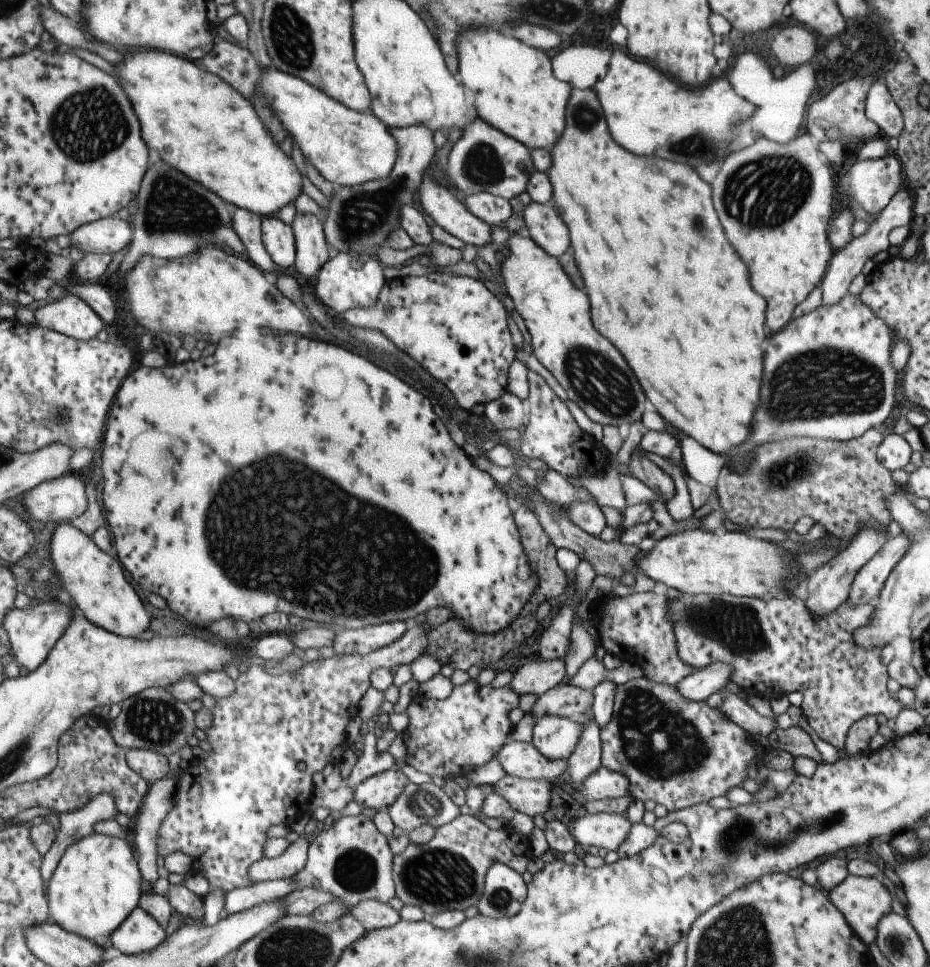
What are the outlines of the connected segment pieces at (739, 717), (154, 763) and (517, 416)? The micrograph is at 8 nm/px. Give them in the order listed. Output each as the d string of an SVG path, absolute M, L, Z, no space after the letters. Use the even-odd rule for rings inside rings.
M726 688L717 692L721 696L722 704L720 711L731 722L740 726L745 732L751 735L759 734L766 736L773 730L773 718L761 716L755 710L751 710L744 699L744 695L729 693Z
M126 749L124 757L129 770L139 773L147 786L156 780L165 779L170 772L166 756L152 750Z
M506 391L499 398L486 402L482 414L497 430L507 430L507 428L522 430L524 428L522 406L521 400L515 394Z

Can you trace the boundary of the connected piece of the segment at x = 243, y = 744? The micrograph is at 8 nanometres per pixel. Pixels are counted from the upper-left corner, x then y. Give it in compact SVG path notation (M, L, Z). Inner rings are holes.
M416 624L411 629L406 630L401 638L398 638L395 642L384 646L383 648L368 652L367 654L343 654L334 655L331 658L321 658L315 656L312 653L310 658L304 665L296 672L284 672L278 670L275 667L268 670L265 667L260 667L259 665L250 665L248 670L239 673L237 679L234 680L234 689L231 696L227 698L215 699L215 706L210 708L211 712L211 726L207 728L207 742L211 746L209 752L203 753L203 758L198 764L190 764L184 773L179 774L175 779L175 790L173 791L172 807L169 812L165 814L165 818L162 820L161 826L159 826L158 835L156 836L157 854L161 858L165 858L167 854L171 852L183 852L185 856L191 858L192 865L190 866L190 871L193 873L199 873L209 884L208 890L223 890L223 894L227 894L230 890L234 888L243 888L251 884L251 880L247 878L246 871L249 870L249 866L253 865L253 862L263 859L263 844L267 836L265 832L275 826L275 824L284 824L289 826L289 824L297 818L297 816L302 815L304 812L309 812L309 802L312 798L312 792L315 789L314 785L311 783L311 776L315 772L321 772L321 768L325 764L337 764L341 763L343 758L343 751L346 747L345 738L345 726L347 722L351 720L357 714L357 702L359 698L363 696L363 693L367 688L369 688L369 676L373 670L376 668L390 668L394 669L399 665L408 665L413 662L415 658L423 654L425 646L427 646L427 638L425 638L425 631L419 624ZM298 761L305 764L305 770L301 771L295 767Z

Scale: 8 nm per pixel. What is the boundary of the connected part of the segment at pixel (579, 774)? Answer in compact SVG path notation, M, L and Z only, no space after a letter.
M589 710L585 712L582 723L579 742L566 758L567 774L578 785L600 767L601 739L599 738L599 727L595 724Z

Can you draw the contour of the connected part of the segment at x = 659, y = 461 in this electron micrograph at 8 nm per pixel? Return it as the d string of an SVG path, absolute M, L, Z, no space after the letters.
M643 451L640 459L644 459L659 466L659 469L669 475L671 480L673 480L675 495L667 504L665 504L665 508L672 520L674 522L679 522L691 516L693 508L689 500L685 478L683 478L683 475L680 472L681 466L673 465L667 460L663 460L663 458L651 454L651 452Z

